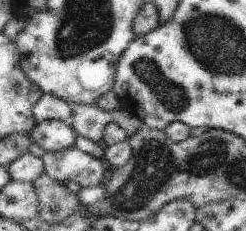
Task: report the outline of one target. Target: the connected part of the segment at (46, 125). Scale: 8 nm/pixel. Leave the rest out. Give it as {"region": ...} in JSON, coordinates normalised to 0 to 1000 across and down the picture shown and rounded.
{"region":[[[191,519],[146,532],[114,576],[126,619],[146,619],[187,658],[252,658],[305,632],[317,576],[256,519]]]}

